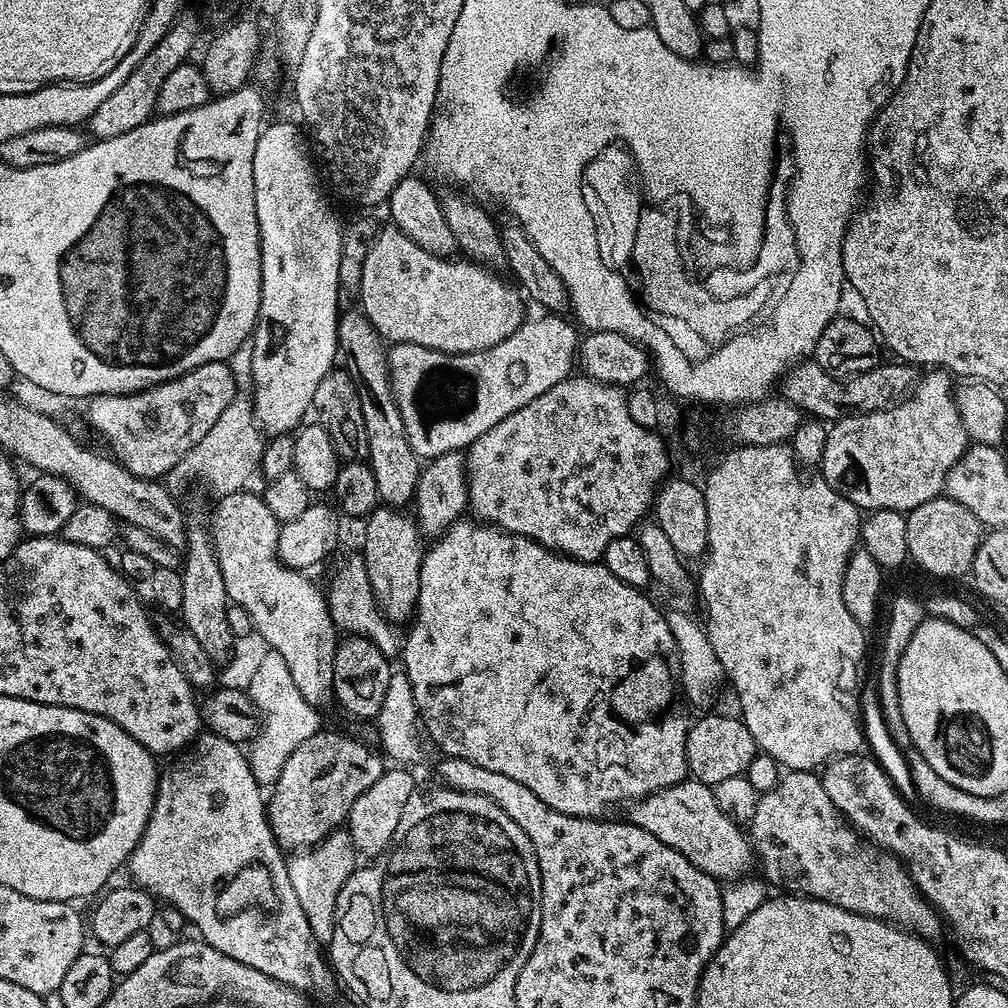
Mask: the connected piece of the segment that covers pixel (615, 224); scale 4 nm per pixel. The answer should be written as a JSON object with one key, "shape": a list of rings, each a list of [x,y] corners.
{"shape":[[[612,145],[612,152],[604,147],[583,172],[583,198],[591,212],[598,238],[599,256],[608,267],[616,270],[632,259],[637,238],[638,218],[642,207],[641,189],[632,153],[623,145]]]}

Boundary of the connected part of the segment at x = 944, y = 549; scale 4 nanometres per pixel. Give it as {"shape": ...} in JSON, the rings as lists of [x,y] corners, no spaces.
{"shape":[[[947,498],[922,502],[908,518],[908,554],[932,576],[964,576],[972,571],[974,554],[982,539],[982,525],[966,506]]]}

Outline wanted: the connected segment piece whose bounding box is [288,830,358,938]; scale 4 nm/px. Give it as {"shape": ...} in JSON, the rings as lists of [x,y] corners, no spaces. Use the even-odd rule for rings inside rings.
{"shape":[[[337,830],[330,833],[320,844],[293,856],[296,857],[288,860],[290,883],[294,885],[294,894],[298,894],[298,902],[302,902],[302,910],[306,910],[312,933],[318,938],[331,937],[336,899],[350,874],[358,867],[358,856],[353,849],[352,839],[347,831]]]}

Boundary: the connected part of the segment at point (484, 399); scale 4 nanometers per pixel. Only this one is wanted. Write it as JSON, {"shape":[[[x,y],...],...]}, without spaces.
{"shape":[[[560,314],[540,315],[544,316],[537,320],[525,319],[520,328],[514,330],[510,338],[498,342],[498,346],[477,352],[439,352],[417,344],[395,345],[394,367],[390,372],[392,393],[416,456],[430,461],[447,452],[468,449],[475,440],[482,438],[482,434],[486,434],[486,430],[490,430],[490,426],[498,426],[502,418],[514,414],[514,410],[522,410],[526,402],[534,402],[538,394],[546,394],[550,386],[558,386],[558,382],[573,375],[578,360],[577,325],[571,319],[563,320],[565,317]]]}

